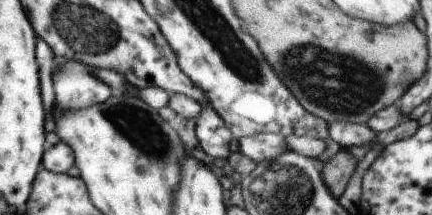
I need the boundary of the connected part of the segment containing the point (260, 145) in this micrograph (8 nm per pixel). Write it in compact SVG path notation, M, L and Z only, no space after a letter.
M263 132L236 139L238 152L256 163L272 161L286 151L286 141L280 133Z

